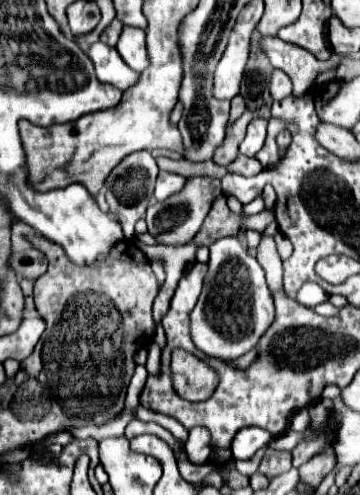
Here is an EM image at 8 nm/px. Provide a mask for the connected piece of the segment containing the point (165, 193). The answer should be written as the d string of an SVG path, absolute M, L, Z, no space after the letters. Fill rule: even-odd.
M159 172L157 178L157 186L155 186L155 200L165 200L171 194L177 194L185 184L183 176L177 174L169 174L169 172Z

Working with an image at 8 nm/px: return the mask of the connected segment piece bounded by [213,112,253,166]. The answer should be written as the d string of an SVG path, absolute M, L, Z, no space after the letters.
M243 112L243 116L233 124L233 128L229 130L225 142L217 148L217 152L215 152L215 156L213 156L213 162L215 162L215 164L219 164L219 166L229 166L229 164L237 158L237 154L239 154L239 152L237 152L239 142L243 140L245 128L247 128L247 124L251 122L251 118L253 118L253 112Z

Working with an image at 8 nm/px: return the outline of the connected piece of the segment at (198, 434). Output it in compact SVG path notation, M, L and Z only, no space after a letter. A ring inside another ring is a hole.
M193 428L189 432L189 440L185 444L187 458L193 464L207 464L211 456L211 444L209 444L209 432L205 428Z

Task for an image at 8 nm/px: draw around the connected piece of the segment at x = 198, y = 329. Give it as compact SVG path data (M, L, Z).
M235 236L221 238L211 246L209 272L203 292L191 312L191 338L207 356L235 360L255 348L257 340L275 318L273 298L265 284L265 272L255 256Z

